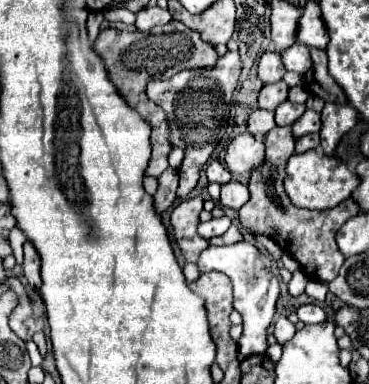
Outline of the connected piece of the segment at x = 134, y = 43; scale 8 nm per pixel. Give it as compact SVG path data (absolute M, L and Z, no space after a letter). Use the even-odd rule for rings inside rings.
M170 21L166 25L166 29L176 29L176 31L174 33L140 33L140 31L104 29L104 31L100 31L100 35L94 43L94 51L104 61L108 77L116 85L122 99L132 109L136 109L142 115L142 119L152 127L152 135L150 135L152 157L146 167L146 175L150 175L150 177L160 177L166 171L166 167L168 167L166 157L168 157L172 145L168 141L166 117L162 115L162 109L158 109L158 105L154 105L144 93L146 83L150 79L160 79L160 81L170 79L172 75L176 75L182 69L210 69L218 61L216 49L212 45L206 45L198 37L198 33L194 33L186 25L182 25L178 21Z

